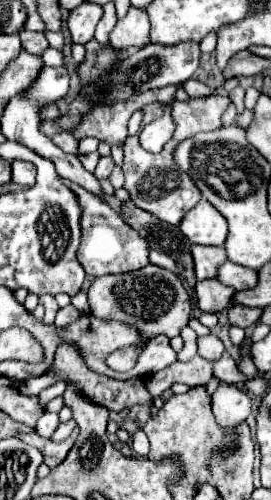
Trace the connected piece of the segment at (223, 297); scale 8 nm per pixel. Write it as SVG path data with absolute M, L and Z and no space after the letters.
M205 279L197 283L195 293L197 293L197 305L201 311L221 313L223 309L229 309L233 305L235 289L223 285L219 279Z

